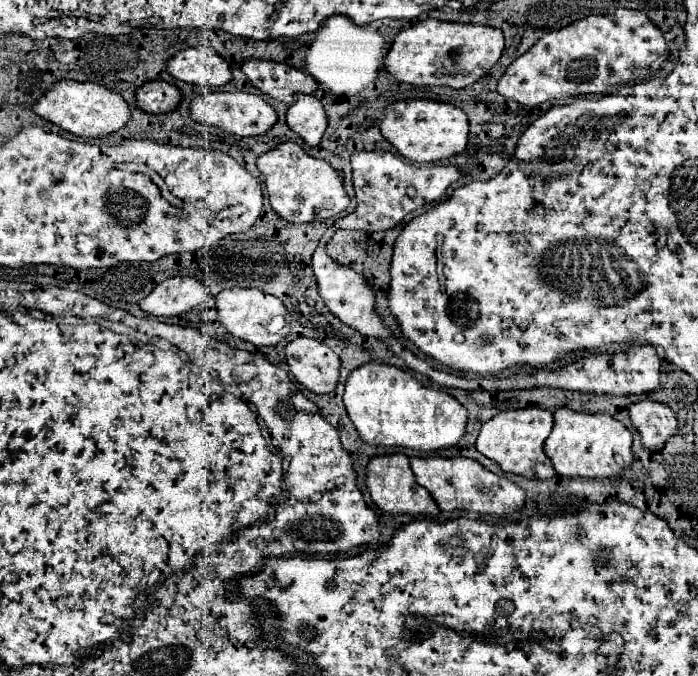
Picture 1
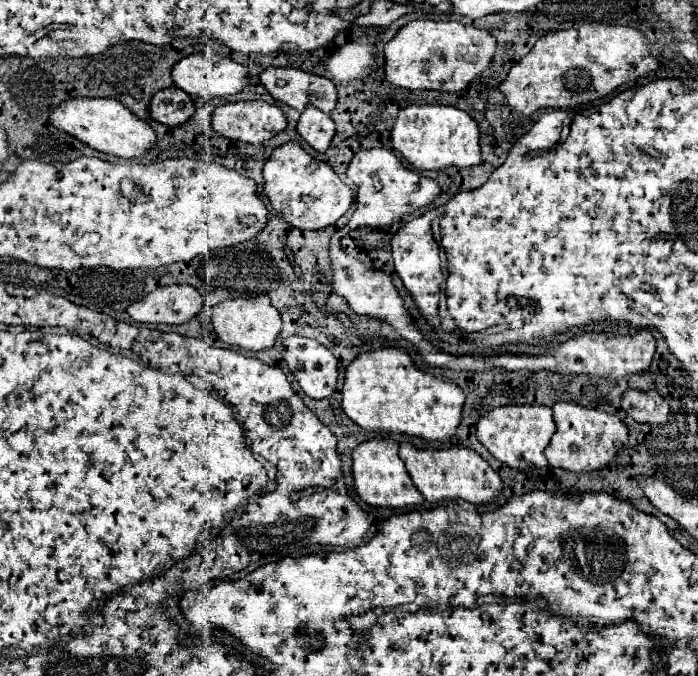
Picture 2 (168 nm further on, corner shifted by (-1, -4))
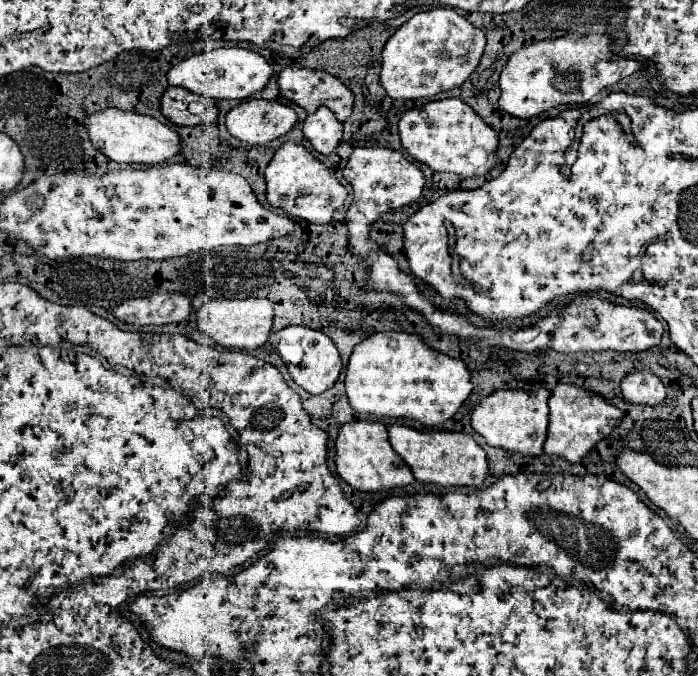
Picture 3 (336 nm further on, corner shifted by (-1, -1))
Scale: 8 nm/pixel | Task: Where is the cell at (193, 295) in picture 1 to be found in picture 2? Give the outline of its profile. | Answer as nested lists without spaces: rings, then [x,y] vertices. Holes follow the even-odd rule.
[[[190,284],[164,286],[128,306],[128,314],[144,324],[182,324],[202,310],[202,296]]]

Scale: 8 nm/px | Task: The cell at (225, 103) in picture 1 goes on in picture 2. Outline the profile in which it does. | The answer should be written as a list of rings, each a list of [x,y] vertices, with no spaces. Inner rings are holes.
[[[262,100],[226,102],[214,108],[212,128],[230,140],[262,144],[286,128],[286,116],[276,104]]]

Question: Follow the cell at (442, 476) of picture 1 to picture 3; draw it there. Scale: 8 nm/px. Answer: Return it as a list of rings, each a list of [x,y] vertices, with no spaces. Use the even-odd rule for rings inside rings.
[[[390,425],[388,437],[392,449],[404,459],[420,483],[434,483],[440,487],[482,487],[488,475],[488,461],[484,449],[466,433],[456,431],[418,431],[408,425]]]

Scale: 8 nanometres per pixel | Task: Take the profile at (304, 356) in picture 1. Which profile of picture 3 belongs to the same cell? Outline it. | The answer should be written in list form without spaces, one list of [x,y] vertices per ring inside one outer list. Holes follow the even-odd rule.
[[[290,325],[290,327],[284,327],[282,331],[274,333],[274,339],[276,339],[278,355],[282,357],[292,379],[302,389],[306,389],[312,395],[318,395],[336,383],[336,379],[342,371],[342,361],[340,361],[340,353],[338,353],[336,345],[330,341],[328,335],[320,333],[318,329],[304,327],[304,325]]]

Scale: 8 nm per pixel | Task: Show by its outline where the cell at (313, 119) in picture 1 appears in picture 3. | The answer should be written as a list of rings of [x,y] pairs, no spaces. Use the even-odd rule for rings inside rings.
[[[320,107],[316,113],[308,115],[302,123],[306,139],[318,153],[330,155],[342,141],[342,123],[328,107]]]

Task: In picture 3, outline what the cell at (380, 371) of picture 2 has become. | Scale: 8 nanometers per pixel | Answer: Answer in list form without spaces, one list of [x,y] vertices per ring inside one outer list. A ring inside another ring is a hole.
[[[380,331],[360,341],[350,355],[344,383],[350,405],[358,413],[406,417],[426,427],[450,419],[474,387],[464,361],[434,351],[420,335],[406,331]]]

